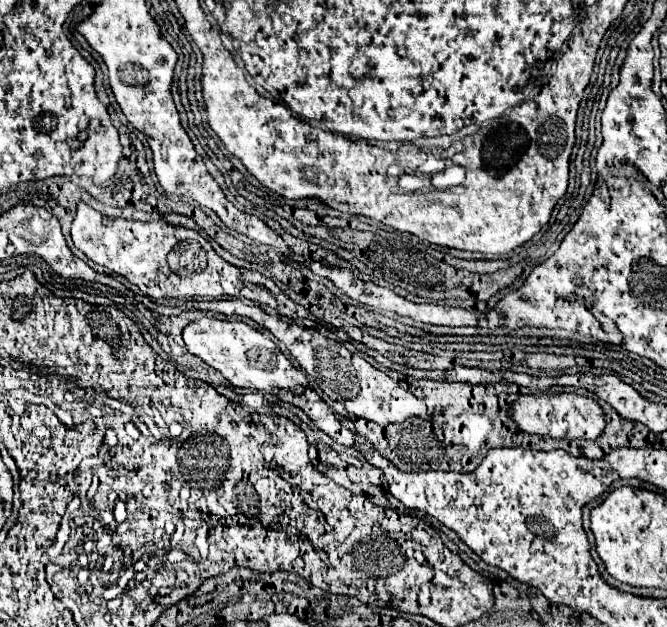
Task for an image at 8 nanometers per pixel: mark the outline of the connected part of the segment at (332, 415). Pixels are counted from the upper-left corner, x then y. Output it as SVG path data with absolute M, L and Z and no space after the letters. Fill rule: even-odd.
M201 318L188 324L183 330L183 340L185 346L191 354L199 356L205 364L209 364L211 368L215 368L217 372L225 374L225 378L237 386L237 388L257 388L269 394L275 394L279 400L289 402L293 406L299 406L311 420L313 424L325 432L327 436L331 436L335 442L347 446L347 448L355 448L361 450L361 454L365 456L367 452L373 456L375 448L369 444L369 440L365 440L363 436L359 436L359 432L355 432L355 426L349 418L337 414L307 382L305 374L301 370L297 370L287 356L283 356L283 352L277 348L277 344L267 338L265 334L257 332L255 328L251 328L249 324L243 322L231 322L231 320L215 320L215 318Z

